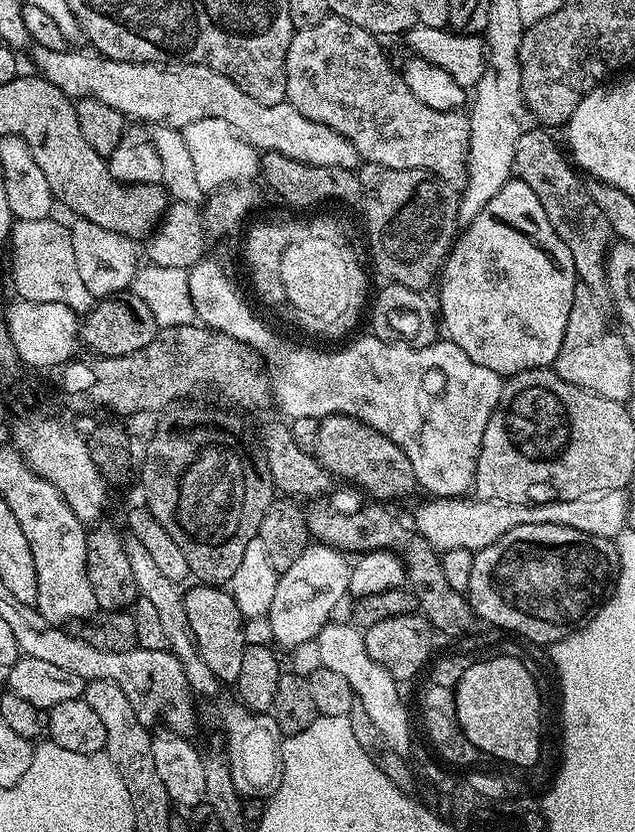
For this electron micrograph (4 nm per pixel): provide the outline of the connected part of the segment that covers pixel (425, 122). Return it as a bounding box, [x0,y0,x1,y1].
[286,14,468,182]

